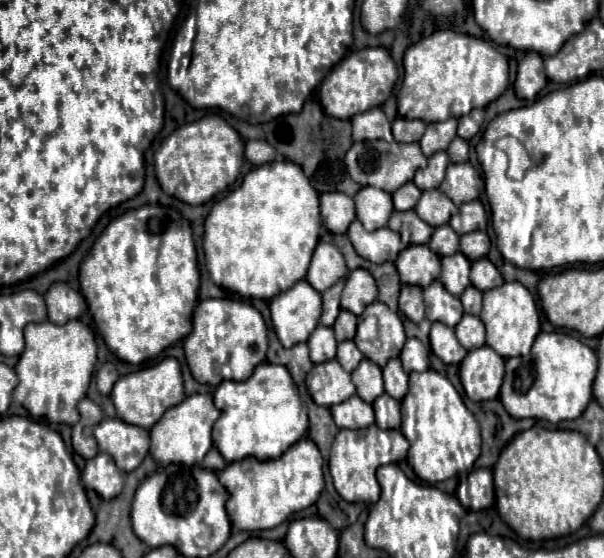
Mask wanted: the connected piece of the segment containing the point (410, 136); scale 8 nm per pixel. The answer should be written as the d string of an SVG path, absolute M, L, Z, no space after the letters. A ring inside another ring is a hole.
M397 116L393 120L393 136L397 142L417 142L421 138L421 132L425 132L423 120L409 120Z

